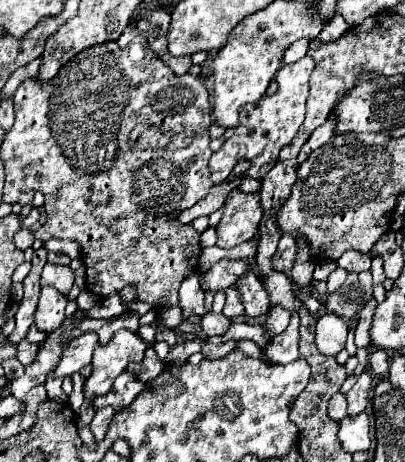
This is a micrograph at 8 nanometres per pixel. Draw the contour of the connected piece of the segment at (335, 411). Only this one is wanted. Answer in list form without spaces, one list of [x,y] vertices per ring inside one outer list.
[[[335,393],[335,395],[331,397],[329,417],[333,417],[335,421],[341,421],[343,417],[347,417],[347,399],[345,399],[343,393]]]

